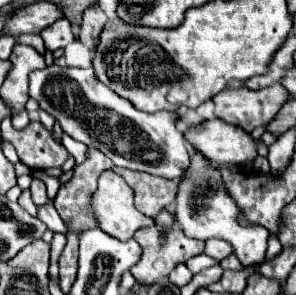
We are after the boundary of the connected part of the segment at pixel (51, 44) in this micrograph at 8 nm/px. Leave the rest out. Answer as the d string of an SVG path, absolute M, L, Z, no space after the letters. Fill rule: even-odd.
M59 19L59 23L53 23L51 27L47 27L41 33L47 51L55 51L55 49L65 49L71 41L73 41L73 33L71 33L71 23L67 19Z

